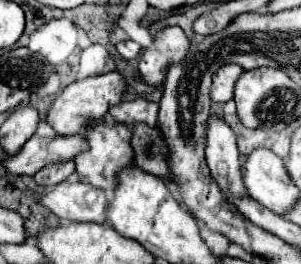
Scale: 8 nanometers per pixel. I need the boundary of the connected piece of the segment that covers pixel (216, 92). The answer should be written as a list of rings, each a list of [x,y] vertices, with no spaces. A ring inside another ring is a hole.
[[[228,64],[220,68],[214,78],[212,78],[212,88],[210,88],[210,100],[212,102],[228,102],[234,96],[234,82],[240,76],[242,68],[238,64]]]

